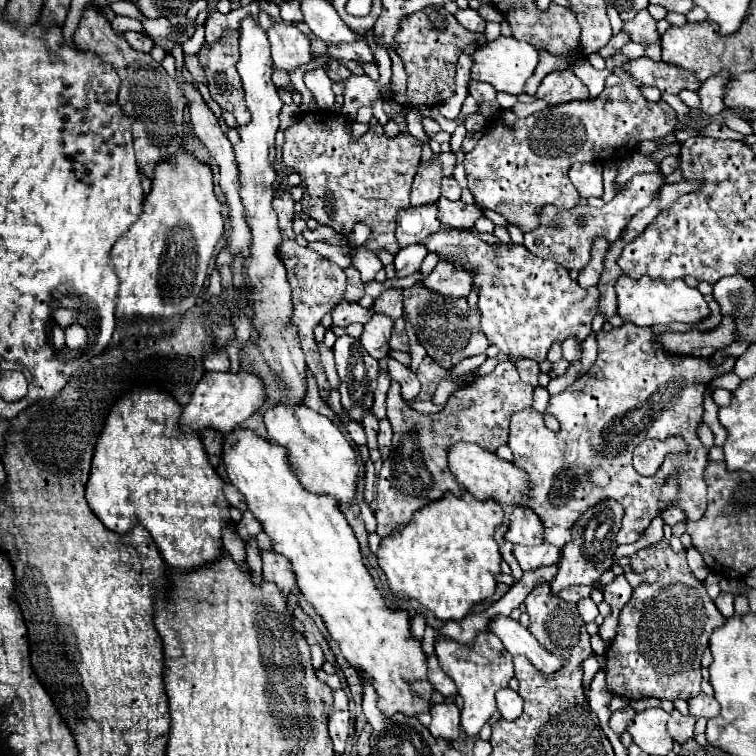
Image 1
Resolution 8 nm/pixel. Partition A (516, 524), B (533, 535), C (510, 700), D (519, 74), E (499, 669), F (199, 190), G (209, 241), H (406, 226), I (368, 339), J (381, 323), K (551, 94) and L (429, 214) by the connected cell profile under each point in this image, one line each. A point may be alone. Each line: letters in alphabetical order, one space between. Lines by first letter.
A B
C
D
E
F G
H L
I J
K

